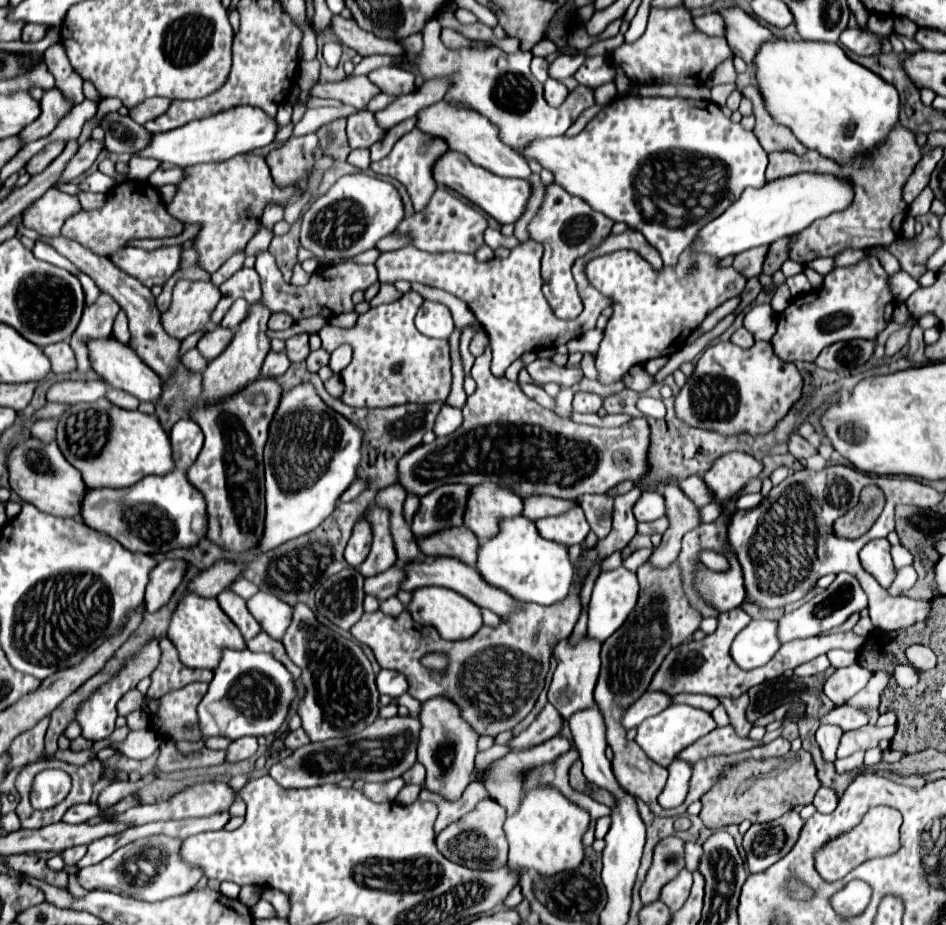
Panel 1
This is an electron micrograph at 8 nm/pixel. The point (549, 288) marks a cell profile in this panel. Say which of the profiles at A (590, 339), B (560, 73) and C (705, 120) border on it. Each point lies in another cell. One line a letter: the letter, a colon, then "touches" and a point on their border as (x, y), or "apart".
A: apart
B: apart
C: touches (585, 201)

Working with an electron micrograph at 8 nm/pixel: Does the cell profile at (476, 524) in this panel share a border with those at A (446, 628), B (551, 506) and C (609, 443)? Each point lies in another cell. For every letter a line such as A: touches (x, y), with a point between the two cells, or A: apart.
A: apart
B: touches (523, 506)
C: touches (501, 487)

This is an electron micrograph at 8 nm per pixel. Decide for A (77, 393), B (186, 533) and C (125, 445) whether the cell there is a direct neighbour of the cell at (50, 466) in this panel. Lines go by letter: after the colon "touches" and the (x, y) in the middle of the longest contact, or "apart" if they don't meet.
A: apart
B: touches (82, 501)
C: touches (72, 465)

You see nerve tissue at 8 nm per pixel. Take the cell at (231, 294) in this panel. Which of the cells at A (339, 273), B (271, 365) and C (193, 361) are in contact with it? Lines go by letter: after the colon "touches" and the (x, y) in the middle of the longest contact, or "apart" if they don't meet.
A: touches (259, 281)
B: apart
C: apart

